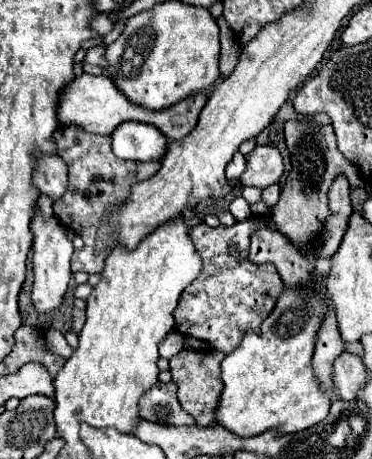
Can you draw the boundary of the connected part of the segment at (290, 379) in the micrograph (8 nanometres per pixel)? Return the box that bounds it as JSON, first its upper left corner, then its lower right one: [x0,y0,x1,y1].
[214,275,330,437]

